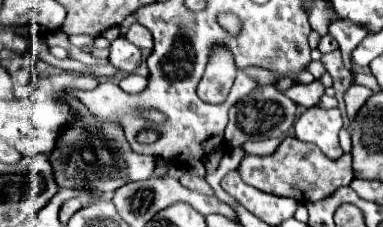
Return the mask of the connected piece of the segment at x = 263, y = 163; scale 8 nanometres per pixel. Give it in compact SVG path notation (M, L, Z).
M290 136L282 140L282 144L272 156L250 156L250 154L244 156L244 160L238 166L238 172L242 180L254 186L256 190L284 196L284 198L294 198L300 204L328 198L338 188L348 186L354 178L350 154L344 154L338 160L330 160L328 156L324 156L324 152L318 150L316 144L302 142Z

